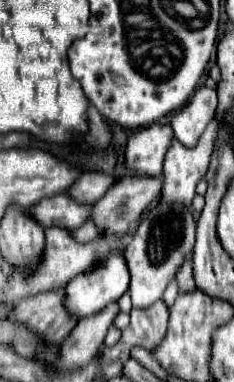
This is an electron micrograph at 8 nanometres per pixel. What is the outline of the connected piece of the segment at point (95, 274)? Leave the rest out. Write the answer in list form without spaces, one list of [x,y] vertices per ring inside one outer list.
[[[114,252],[98,268],[90,270],[86,274],[78,274],[74,280],[70,280],[66,284],[66,294],[64,294],[66,312],[70,312],[76,320],[92,316],[94,312],[102,312],[102,308],[106,308],[106,304],[114,302],[116,298],[120,298],[128,290],[128,284],[130,284],[130,276],[128,276],[126,262],[118,252]]]

